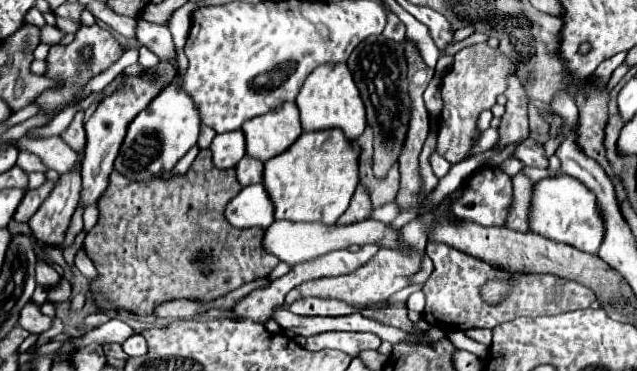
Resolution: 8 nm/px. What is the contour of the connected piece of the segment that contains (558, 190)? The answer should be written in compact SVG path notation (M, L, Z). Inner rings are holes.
M557 175L535 183L531 205L531 231L551 241L567 243L579 251L597 255L605 237L605 221L593 191L585 189L585 185L571 175Z

